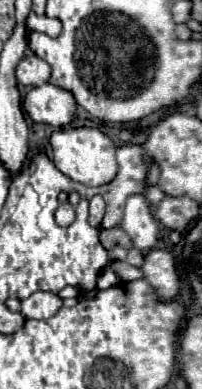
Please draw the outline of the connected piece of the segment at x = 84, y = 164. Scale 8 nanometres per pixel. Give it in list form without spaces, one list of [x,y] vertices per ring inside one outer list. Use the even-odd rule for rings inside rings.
[[[67,128],[51,134],[53,162],[55,166],[75,182],[85,186],[103,186],[117,176],[117,160],[115,160],[115,142],[95,128]]]

